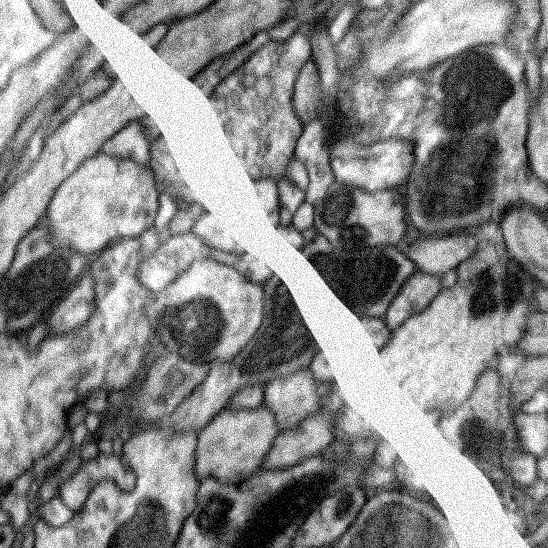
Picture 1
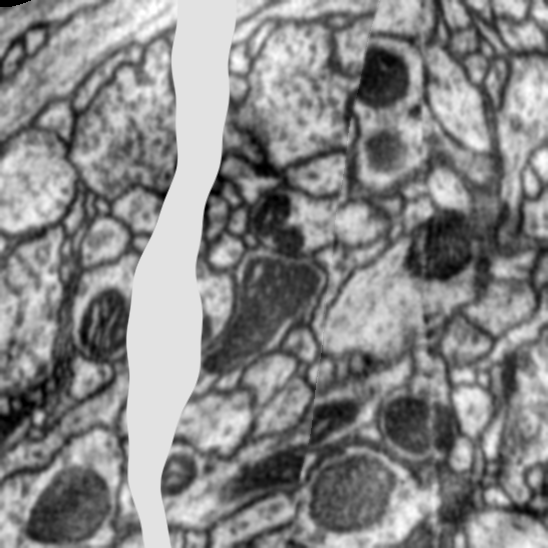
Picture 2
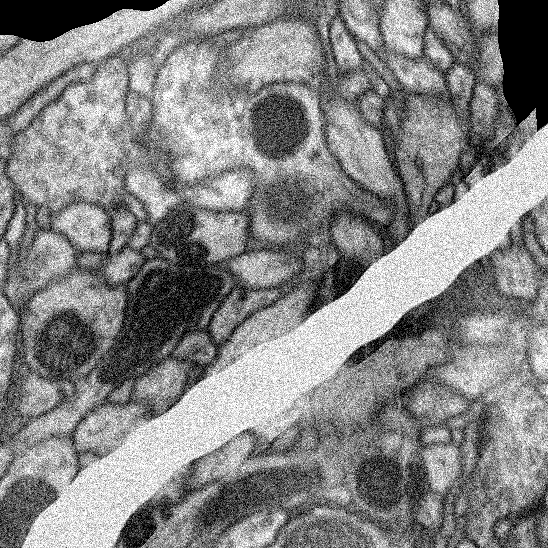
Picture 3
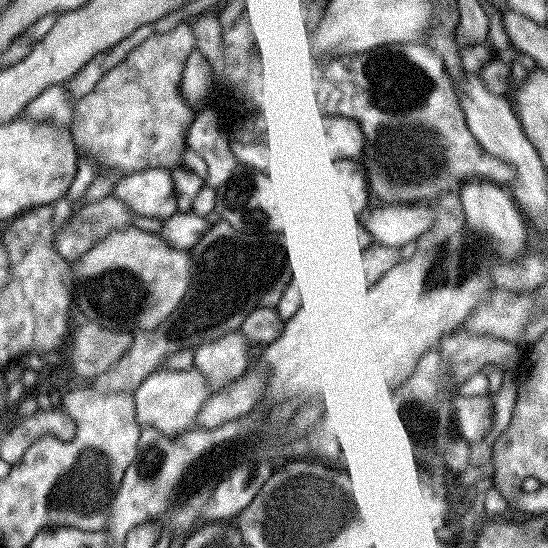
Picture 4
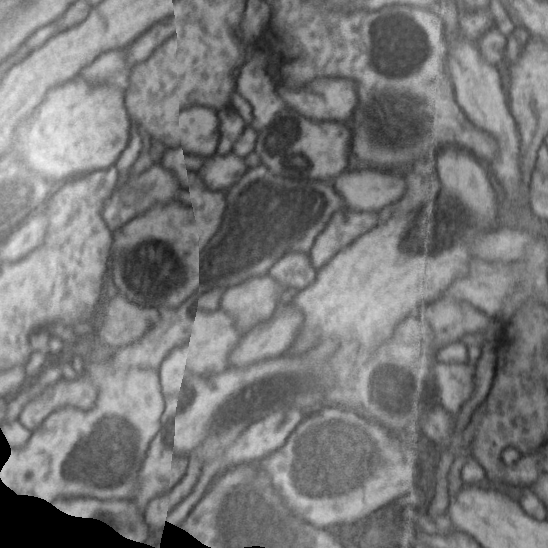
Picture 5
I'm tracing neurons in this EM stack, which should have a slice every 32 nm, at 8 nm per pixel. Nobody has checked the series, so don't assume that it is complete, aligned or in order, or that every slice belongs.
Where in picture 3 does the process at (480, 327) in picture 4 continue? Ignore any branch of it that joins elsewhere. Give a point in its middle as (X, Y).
(474, 369)

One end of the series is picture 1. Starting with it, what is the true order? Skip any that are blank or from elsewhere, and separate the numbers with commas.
1, 4, 5, 3, 2

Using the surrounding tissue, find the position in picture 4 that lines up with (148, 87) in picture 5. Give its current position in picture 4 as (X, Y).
(95, 118)

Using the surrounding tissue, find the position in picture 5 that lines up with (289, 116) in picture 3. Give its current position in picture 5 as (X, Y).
(408, 39)

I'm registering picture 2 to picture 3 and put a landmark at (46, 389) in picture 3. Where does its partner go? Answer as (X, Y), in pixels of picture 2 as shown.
(88, 369)

